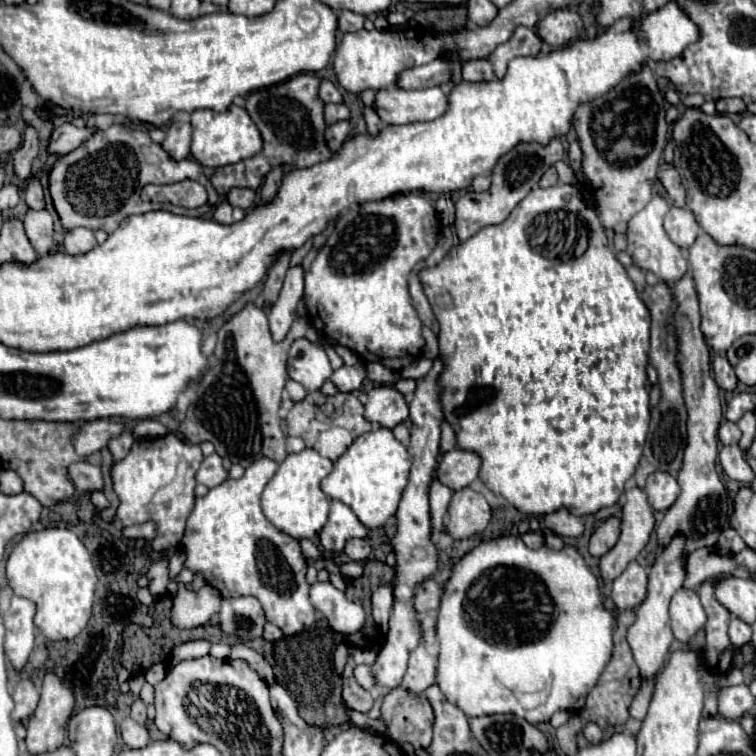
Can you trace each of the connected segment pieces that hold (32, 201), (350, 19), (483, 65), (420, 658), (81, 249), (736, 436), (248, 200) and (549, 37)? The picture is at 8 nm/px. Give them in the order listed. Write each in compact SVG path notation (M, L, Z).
M30 179L28 181L28 187L26 187L26 203L30 209L44 209L44 191L42 191L42 185L36 181L36 179Z
M340 11L338 15L338 27L340 31L360 31L362 25L364 25L364 15L360 13L354 13L354 11Z
M470 59L462 65L464 81L492 81L494 71L490 59Z
M420 645L410 653L408 671L400 687L412 691L414 695L422 695L430 685L434 685L434 675L436 675L436 657L432 657L424 649L424 645Z
M76 227L76 229L70 229L66 231L66 237L64 237L64 251L68 255L82 255L82 253L88 253L96 247L96 237L90 229L86 227Z
M724 421L722 425L720 425L720 429L718 429L718 437L720 437L720 441L724 443L724 445L734 445L734 443L738 443L740 441L740 429L736 427L736 423L732 423L732 421Z
M232 189L228 193L228 203L244 211L250 211L254 207L254 201L256 201L256 193L252 189Z
M556 9L536 25L540 39L552 47L562 47L568 45L570 41L576 41L580 29L582 19L572 9Z

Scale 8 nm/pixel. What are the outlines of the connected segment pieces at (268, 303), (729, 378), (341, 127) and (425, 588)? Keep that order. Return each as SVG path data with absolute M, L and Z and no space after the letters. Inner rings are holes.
M282 253L276 263L272 265L272 269L268 271L268 279L264 283L264 291L262 291L262 309L268 309L272 307L272 303L278 299L278 293L282 289L282 283L284 283L284 277L286 277L286 271L288 271L288 263L290 263L290 253Z
M716 357L712 361L712 369L714 369L714 379L718 383L718 387L722 387L724 391L734 391L738 385L736 373L732 371L732 365L728 363L726 357Z
M340 121L340 123L334 123L334 125L328 125L326 131L324 131L324 137L328 139L328 147L332 151L338 151L340 145L348 139L350 135L350 121Z
M426 579L414 597L414 607L418 613L430 611L430 609L438 609L440 605L440 597L442 597L442 587L434 581L434 579Z

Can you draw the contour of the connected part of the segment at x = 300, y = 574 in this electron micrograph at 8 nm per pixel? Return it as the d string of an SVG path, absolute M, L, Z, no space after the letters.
M266 457L258 459L256 463L252 463L246 469L244 477L228 479L222 485L210 489L208 495L198 497L196 505L194 505L188 521L186 521L186 533L182 539L182 547L188 555L186 567L192 573L202 573L208 581L208 585L218 587L222 597L238 597L238 595L256 597L260 601L260 605L264 607L266 619L272 625L276 625L278 629L282 629L284 635L294 635L302 629L312 627L316 621L316 615L314 615L314 607L312 607L310 597L308 597L310 585L304 579L306 561L302 557L298 541L294 541L292 537L274 529L272 523L264 517L264 513L260 509L260 495L264 491L264 485L276 473L276 469L278 469L276 461L266 459Z

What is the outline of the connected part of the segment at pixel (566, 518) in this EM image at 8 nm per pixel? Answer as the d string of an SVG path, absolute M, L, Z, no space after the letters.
M560 507L560 511L546 515L544 523L550 531L554 531L560 537L578 537L584 531L584 525L582 525L580 517L568 513L566 507Z

